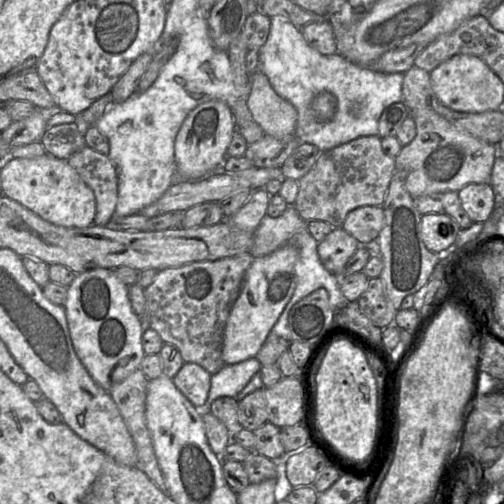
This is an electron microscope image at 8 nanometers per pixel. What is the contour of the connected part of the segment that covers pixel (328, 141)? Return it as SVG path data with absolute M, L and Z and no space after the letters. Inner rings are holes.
M273 16L268 38L259 50L258 70L263 72L274 91L290 102L298 114L295 136L302 143L316 146L320 152L365 136L378 136L379 119L385 108L402 102L404 74L384 74L370 67L352 63L336 53L322 55L310 47L297 28L287 18ZM327 91L337 99L334 117L325 123L316 120L311 109L313 98ZM352 108L356 112L352 114Z

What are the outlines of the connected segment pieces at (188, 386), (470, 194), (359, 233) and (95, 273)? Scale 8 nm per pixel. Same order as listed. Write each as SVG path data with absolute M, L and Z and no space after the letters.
M184 362L172 381L194 407L203 410L208 409L210 378L211 374L198 364Z
M489 183L467 184L457 193L462 208L473 223L484 223L497 205L497 195Z
M361 206L350 211L342 228L360 245L371 246L376 242L384 226L384 211L381 206Z
M107 268L79 273L67 287L64 309L74 351L91 378L106 391L139 369L146 355L142 348L145 325L132 309L128 288Z

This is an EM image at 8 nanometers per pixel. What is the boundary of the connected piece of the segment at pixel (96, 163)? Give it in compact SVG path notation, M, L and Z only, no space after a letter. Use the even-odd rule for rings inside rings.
M85 146L67 162L92 189L96 200L94 224L107 226L115 215L118 199L118 176L107 155Z

